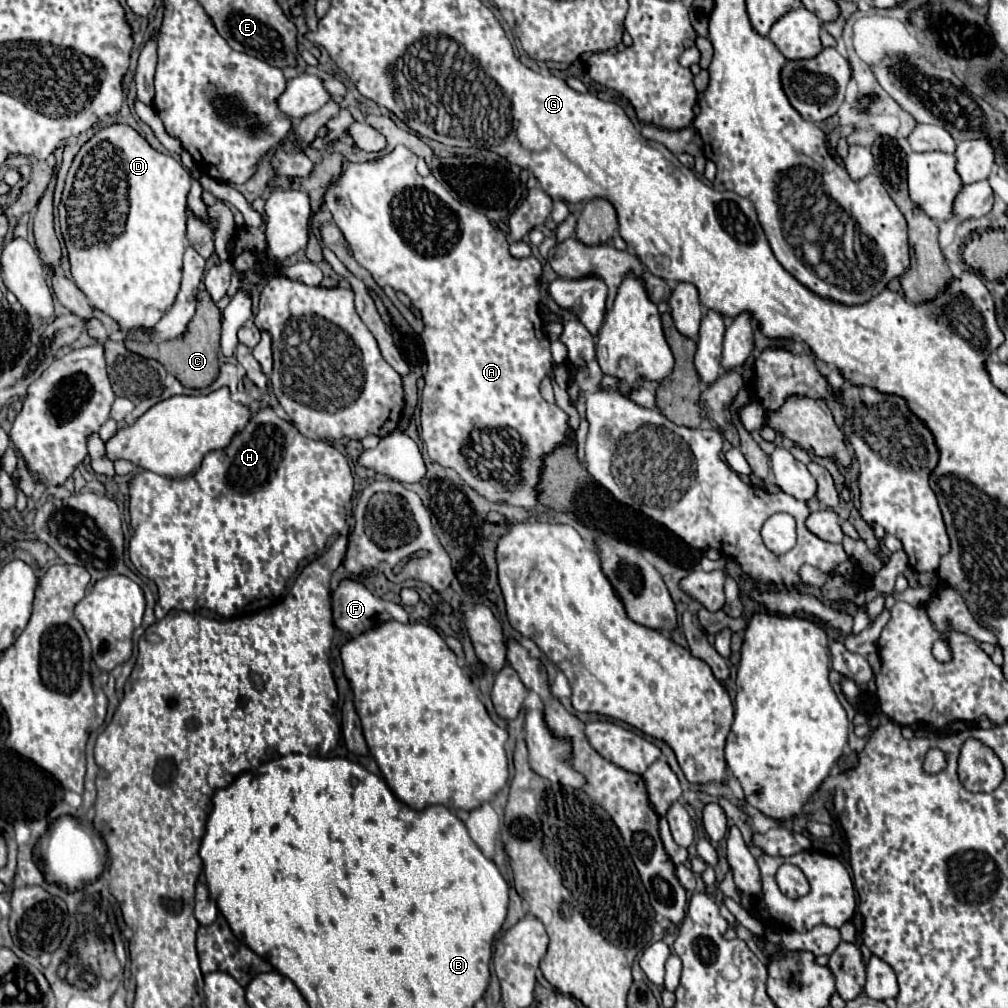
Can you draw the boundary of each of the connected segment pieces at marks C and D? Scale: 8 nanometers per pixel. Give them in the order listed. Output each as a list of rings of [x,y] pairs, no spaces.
[[[206,291],[198,293],[198,305],[192,321],[188,323],[188,329],[178,337],[170,341],[134,341],[134,353],[142,357],[156,359],[166,367],[170,375],[174,375],[184,387],[190,389],[204,389],[218,377],[218,351],[220,351],[220,317],[216,303],[210,299]]]
[[[116,123],[100,129],[74,157],[74,163],[66,177],[62,203],[58,207],[60,229],[72,265],[72,279],[88,297],[94,309],[106,313],[124,329],[152,331],[176,299],[182,275],[182,255],[186,251],[184,209],[194,177],[198,177],[202,181],[202,187],[214,197],[238,207],[244,215],[246,225],[264,227],[264,217],[250,207],[242,193],[238,193],[230,185],[220,185],[198,169],[186,171],[176,157],[158,153],[138,131],[128,125]]]

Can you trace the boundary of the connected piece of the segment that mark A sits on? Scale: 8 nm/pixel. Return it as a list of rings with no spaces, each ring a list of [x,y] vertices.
[[[394,147],[392,151],[384,151],[378,153],[374,159],[364,161],[364,163],[348,163],[346,171],[342,171],[340,175],[336,175],[330,181],[330,187],[324,191],[324,207],[332,213],[334,223],[340,227],[340,231],[344,233],[354,259],[366,267],[370,271],[370,275],[374,277],[374,281],[380,287],[394,287],[396,291],[406,293],[412,299],[412,305],[416,309],[420,309],[422,313],[422,321],[424,321],[424,331],[422,331],[422,343],[424,343],[424,351],[426,351],[426,361],[428,361],[428,371],[424,375],[426,379],[426,387],[422,389],[422,397],[420,397],[420,437],[426,443],[428,455],[430,459],[434,459],[436,463],[444,465],[444,467],[452,467],[456,469],[462,479],[476,489],[480,495],[484,495],[490,501],[506,501],[510,505],[518,505],[524,509],[534,509],[538,507],[538,491],[536,491],[536,483],[540,481],[540,471],[542,471],[542,457],[550,451],[554,451],[556,447],[560,447],[566,439],[566,431],[568,431],[568,417],[562,409],[558,409],[556,405],[544,401],[544,397],[540,395],[540,381],[546,377],[546,373],[554,367],[552,361],[552,353],[550,353],[550,343],[542,331],[542,319],[538,315],[538,301],[540,301],[540,279],[542,279],[542,265],[538,259],[534,257],[526,257],[526,259],[514,259],[508,251],[508,239],[506,235],[488,221],[488,217],[484,213],[480,213],[478,209],[466,207],[460,201],[456,201],[442,183],[438,183],[438,179],[434,179],[432,175],[428,177],[420,177],[416,171],[416,161],[418,157],[406,149],[406,147]]]

